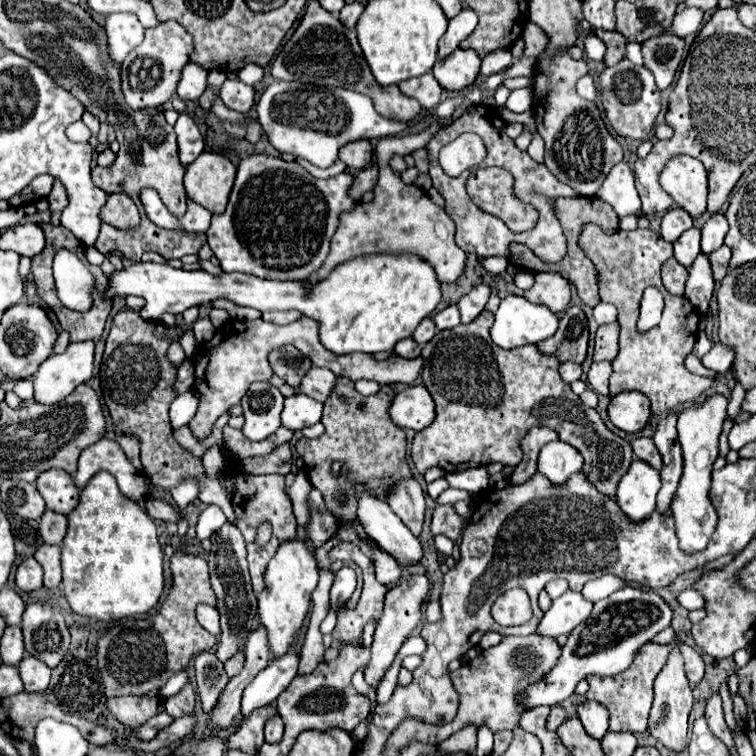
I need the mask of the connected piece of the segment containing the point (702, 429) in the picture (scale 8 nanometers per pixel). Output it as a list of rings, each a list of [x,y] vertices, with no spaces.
[[[715,394],[715,396],[709,396],[699,406],[685,408],[677,420],[677,432],[679,432],[679,442],[683,446],[683,454],[685,454],[683,456],[685,466],[683,466],[683,476],[681,476],[681,482],[679,482],[679,488],[677,488],[671,508],[673,508],[673,516],[675,516],[679,546],[687,554],[703,550],[707,546],[707,542],[711,540],[711,534],[717,524],[717,514],[709,502],[709,486],[711,486],[713,462],[719,452],[717,440],[719,440],[721,426],[725,420],[725,410],[727,410],[727,398],[723,394]]]

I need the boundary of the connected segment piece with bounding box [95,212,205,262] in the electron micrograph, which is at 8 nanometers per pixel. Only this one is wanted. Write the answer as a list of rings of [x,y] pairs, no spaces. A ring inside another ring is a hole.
[[[145,212],[141,214],[141,226],[135,232],[119,232],[117,228],[109,226],[109,224],[101,224],[101,234],[95,242],[95,248],[109,256],[109,254],[123,254],[127,260],[133,262],[141,262],[141,254],[143,252],[157,252],[163,258],[183,258],[185,254],[197,254],[201,244],[205,242],[205,234],[193,234],[193,232],[181,232],[181,230],[167,230],[167,228],[157,228],[157,224],[153,224]]]

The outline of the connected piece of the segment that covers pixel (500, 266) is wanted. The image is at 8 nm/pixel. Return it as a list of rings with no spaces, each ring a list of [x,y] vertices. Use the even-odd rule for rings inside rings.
[[[483,258],[481,264],[483,264],[483,268],[485,268],[487,272],[491,272],[491,274],[501,274],[501,272],[505,272],[509,260],[507,260],[507,258]]]

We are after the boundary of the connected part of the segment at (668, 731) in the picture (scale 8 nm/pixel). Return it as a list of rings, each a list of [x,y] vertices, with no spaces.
[[[675,648],[669,654],[669,660],[667,660],[665,668],[655,678],[655,702],[653,702],[653,708],[651,708],[651,714],[649,714],[647,732],[671,752],[687,750],[687,746],[689,746],[687,718],[689,718],[691,708],[693,708],[693,696],[691,696],[691,688],[689,688],[685,670],[683,670],[683,658],[681,658],[679,650]]]

